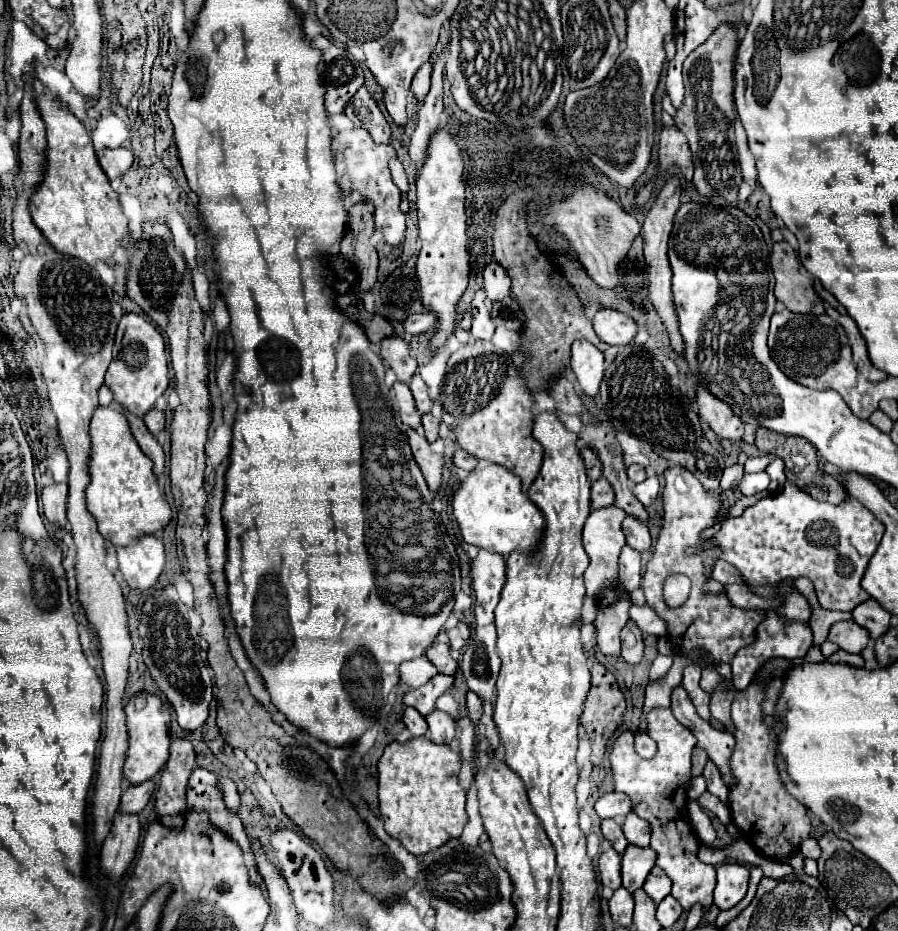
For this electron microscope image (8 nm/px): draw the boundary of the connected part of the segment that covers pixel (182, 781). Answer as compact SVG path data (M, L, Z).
M174 740L170 746L170 758L162 772L156 792L158 814L180 814L186 808L186 784L194 770L194 750L188 740Z

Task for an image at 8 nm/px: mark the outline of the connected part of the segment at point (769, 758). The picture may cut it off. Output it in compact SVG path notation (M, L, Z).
M754 676L752 684L740 692L736 692L732 702L732 720L736 726L734 738L736 748L732 754L732 772L736 778L736 786L730 788L730 812L732 820L738 828L748 828L750 842L770 858L784 858L788 854L798 852L802 838L810 834L810 816L806 806L790 796L782 784L778 766L776 766L776 738L764 726L762 702L766 700L766 682Z

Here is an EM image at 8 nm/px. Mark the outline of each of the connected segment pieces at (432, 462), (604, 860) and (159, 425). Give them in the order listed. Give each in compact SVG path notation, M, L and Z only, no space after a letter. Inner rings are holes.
M410 430L408 432L408 442L410 442L410 448L412 448L412 454L428 482L428 488L432 492L436 492L442 484L442 466L444 466L444 458L442 454L436 454L430 450L430 444L428 440L418 434L416 430Z
M610 848L608 852L600 856L598 872L604 886L610 886L612 890L618 890L622 886L620 884L620 854L614 848Z
M152 408L152 410L144 416L144 424L148 426L148 430L150 430L152 434L162 432L162 430L164 430L164 424L166 424L166 420L164 420L164 412Z

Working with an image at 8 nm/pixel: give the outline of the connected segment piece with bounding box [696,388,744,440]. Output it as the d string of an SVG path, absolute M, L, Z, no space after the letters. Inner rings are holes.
M698 388L696 402L700 410L700 418L716 432L718 438L724 440L740 440L744 434L742 420L728 408L726 402L718 400L706 388Z

